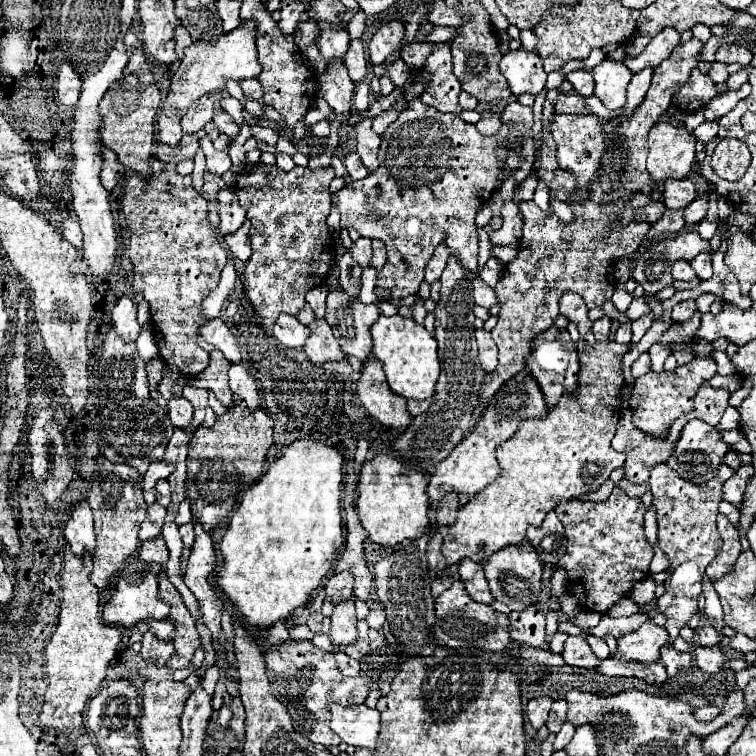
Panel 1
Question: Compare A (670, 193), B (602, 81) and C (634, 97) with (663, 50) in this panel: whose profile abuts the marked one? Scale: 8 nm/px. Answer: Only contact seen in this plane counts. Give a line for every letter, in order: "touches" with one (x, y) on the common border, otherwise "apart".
A: apart
B: touches (628, 67)
C: touches (644, 68)

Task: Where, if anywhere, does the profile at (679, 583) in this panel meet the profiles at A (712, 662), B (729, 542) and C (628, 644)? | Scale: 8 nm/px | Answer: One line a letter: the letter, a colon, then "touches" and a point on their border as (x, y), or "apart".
A: apart
B: touches (721, 544)
C: touches (667, 634)

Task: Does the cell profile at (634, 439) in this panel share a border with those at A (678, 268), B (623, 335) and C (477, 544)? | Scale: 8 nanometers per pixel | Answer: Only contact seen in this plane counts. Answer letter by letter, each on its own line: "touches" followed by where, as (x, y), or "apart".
A: apart
B: apart
C: touches (614, 436)

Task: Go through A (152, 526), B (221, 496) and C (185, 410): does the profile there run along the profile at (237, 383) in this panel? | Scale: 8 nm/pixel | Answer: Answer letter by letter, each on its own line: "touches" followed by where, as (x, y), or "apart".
A: apart
B: touches (246, 405)
C: apart

